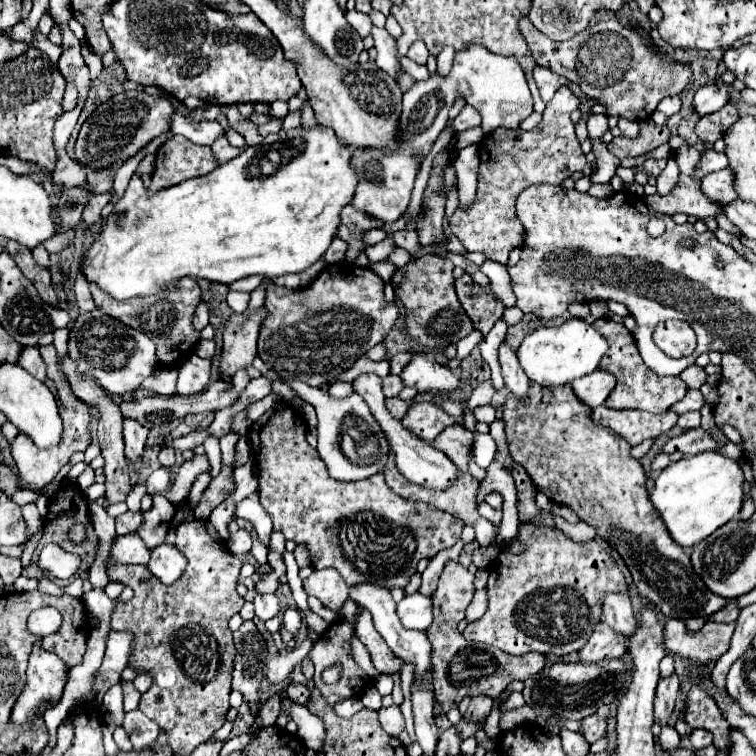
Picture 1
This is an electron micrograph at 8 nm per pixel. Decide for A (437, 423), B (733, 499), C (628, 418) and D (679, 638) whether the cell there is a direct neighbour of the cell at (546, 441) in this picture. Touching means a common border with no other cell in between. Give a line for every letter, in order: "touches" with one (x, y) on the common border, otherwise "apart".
A: apart
B: touches (662, 521)
C: touches (609, 428)
D: touches (675, 618)

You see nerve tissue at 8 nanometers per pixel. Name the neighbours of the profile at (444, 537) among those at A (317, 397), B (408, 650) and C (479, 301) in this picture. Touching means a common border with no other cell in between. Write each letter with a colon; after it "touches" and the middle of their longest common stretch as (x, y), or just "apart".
A: touches (337, 478)
B: touches (371, 583)
C: apart

